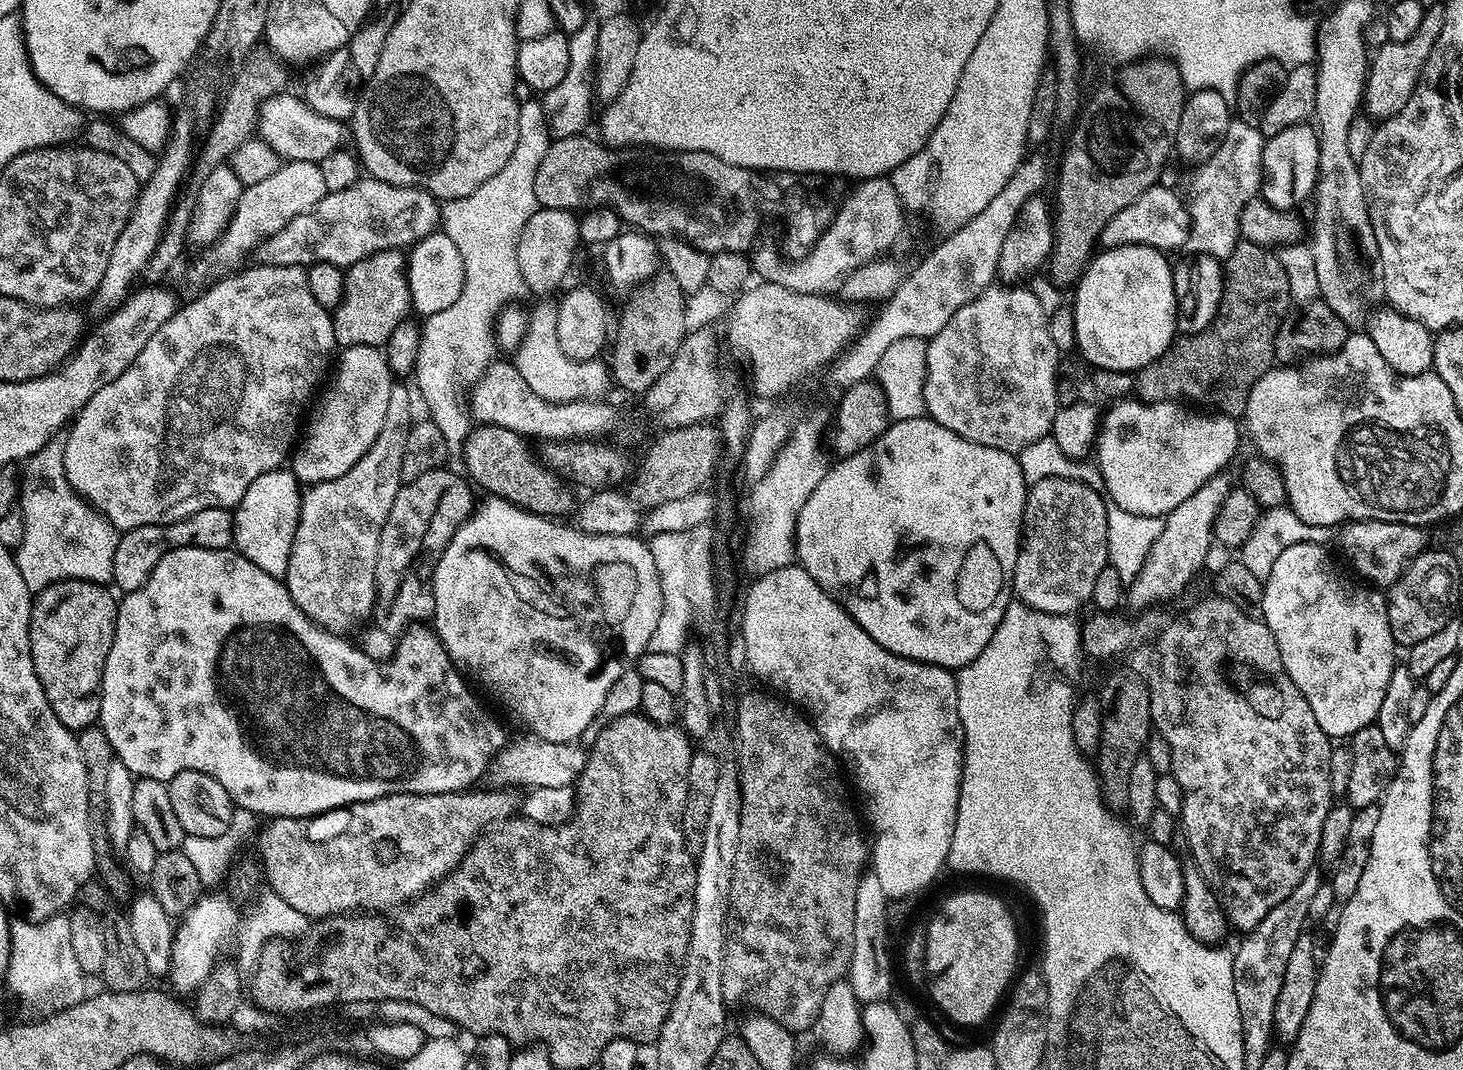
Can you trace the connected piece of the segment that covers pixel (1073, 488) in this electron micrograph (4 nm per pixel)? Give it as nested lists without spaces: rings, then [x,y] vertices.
[[[1050,477],[1038,481],[1037,484],[1028,488],[1028,496],[1024,499],[1024,527],[1020,537],[1020,553],[1018,554],[1018,562],[1012,568],[1012,590],[1015,599],[1019,603],[1026,604],[1028,607],[1038,610],[1039,612],[1049,612],[1050,614],[1058,614],[1066,616],[1076,614],[1076,611],[1085,603],[1091,601],[1092,591],[1094,590],[1094,581],[1098,578],[1098,573],[1102,569],[1109,567],[1107,558],[1107,503],[1105,497],[1099,491],[1095,492],[1091,488],[1091,483],[1082,480],[1067,480],[1066,478]]]

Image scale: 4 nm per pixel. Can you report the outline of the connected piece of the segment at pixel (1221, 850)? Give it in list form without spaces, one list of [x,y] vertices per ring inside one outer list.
[[[1213,599],[1198,601],[1173,624],[1163,625],[1162,631],[1155,637],[1156,645],[1152,648],[1152,661],[1148,664],[1146,679],[1155,731],[1160,731],[1161,738],[1168,743],[1168,752],[1172,755],[1170,772],[1178,778],[1178,786],[1182,786],[1184,805],[1178,820],[1184,823],[1184,840],[1192,855],[1191,863],[1201,878],[1212,887],[1212,893],[1219,900],[1229,925],[1235,931],[1237,928],[1240,934],[1247,934],[1254,930],[1254,926],[1258,926],[1258,922],[1262,922],[1262,918],[1266,918],[1266,914],[1270,914],[1270,910],[1274,910],[1274,906],[1278,906],[1278,902],[1282,902],[1282,898],[1286,898],[1286,894],[1294,890],[1294,886],[1302,882],[1302,878],[1317,863],[1322,822],[1326,822],[1326,814],[1334,803],[1334,777],[1330,774],[1330,754],[1334,744],[1322,726],[1318,726],[1318,718],[1314,718],[1314,710],[1310,710],[1310,702],[1306,702],[1302,690],[1298,690],[1298,686],[1294,686],[1286,674],[1286,666],[1282,666],[1282,654],[1278,654],[1278,642],[1274,642],[1274,634],[1265,626],[1263,619],[1245,612],[1232,601]]]

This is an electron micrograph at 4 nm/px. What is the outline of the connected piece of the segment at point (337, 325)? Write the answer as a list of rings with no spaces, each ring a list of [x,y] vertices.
[[[392,248],[366,256],[346,269],[344,297],[331,313],[334,338],[341,349],[355,344],[380,348],[390,338],[394,326],[409,319],[413,307],[405,267],[405,253]]]

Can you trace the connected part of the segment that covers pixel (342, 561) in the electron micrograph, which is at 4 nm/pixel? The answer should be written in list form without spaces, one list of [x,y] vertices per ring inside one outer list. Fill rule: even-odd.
[[[396,382],[393,383],[392,389],[390,390],[390,403],[386,405],[386,418],[382,418],[382,430],[378,430],[378,438],[374,438],[374,446],[370,446],[370,450],[366,450],[366,454],[362,454],[362,458],[358,458],[358,462],[354,462],[354,466],[350,466],[350,470],[346,470],[346,474],[342,474],[342,478],[330,478],[329,480],[323,480],[322,482],[318,482],[317,484],[311,485],[301,495],[300,497],[300,517],[298,518],[298,526],[296,527],[296,533],[294,534],[294,546],[290,550],[290,562],[288,563],[288,575],[286,577],[286,583],[288,585],[288,592],[294,598],[294,602],[298,607],[301,608],[305,612],[305,614],[310,617],[314,621],[314,623],[319,624],[321,628],[327,628],[329,632],[334,632],[337,634],[344,634],[347,628],[352,628],[355,624],[360,624],[364,619],[367,618],[368,615],[370,617],[373,615],[374,609],[377,607],[376,602],[376,563],[378,562],[378,554],[380,553],[380,531],[382,530],[382,526],[386,526],[386,518],[390,514],[390,506],[394,506],[394,498],[398,494],[398,490],[402,487],[402,481],[400,478],[400,467],[402,466],[402,450],[406,450],[406,434],[409,430],[412,429],[414,423],[414,415],[412,416],[412,396],[413,393],[410,391],[408,393],[408,388],[404,382]]]

